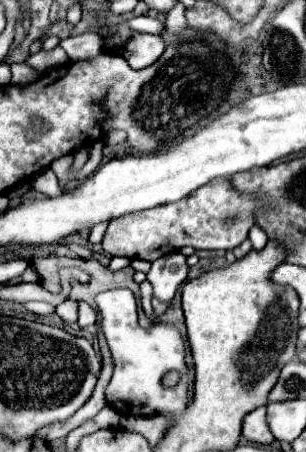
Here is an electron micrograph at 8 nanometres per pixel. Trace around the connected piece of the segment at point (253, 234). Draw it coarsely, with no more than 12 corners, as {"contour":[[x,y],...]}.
{"contour":[[253,226],[249,240],[253,250],[261,250],[267,244],[267,234],[259,226]]}

